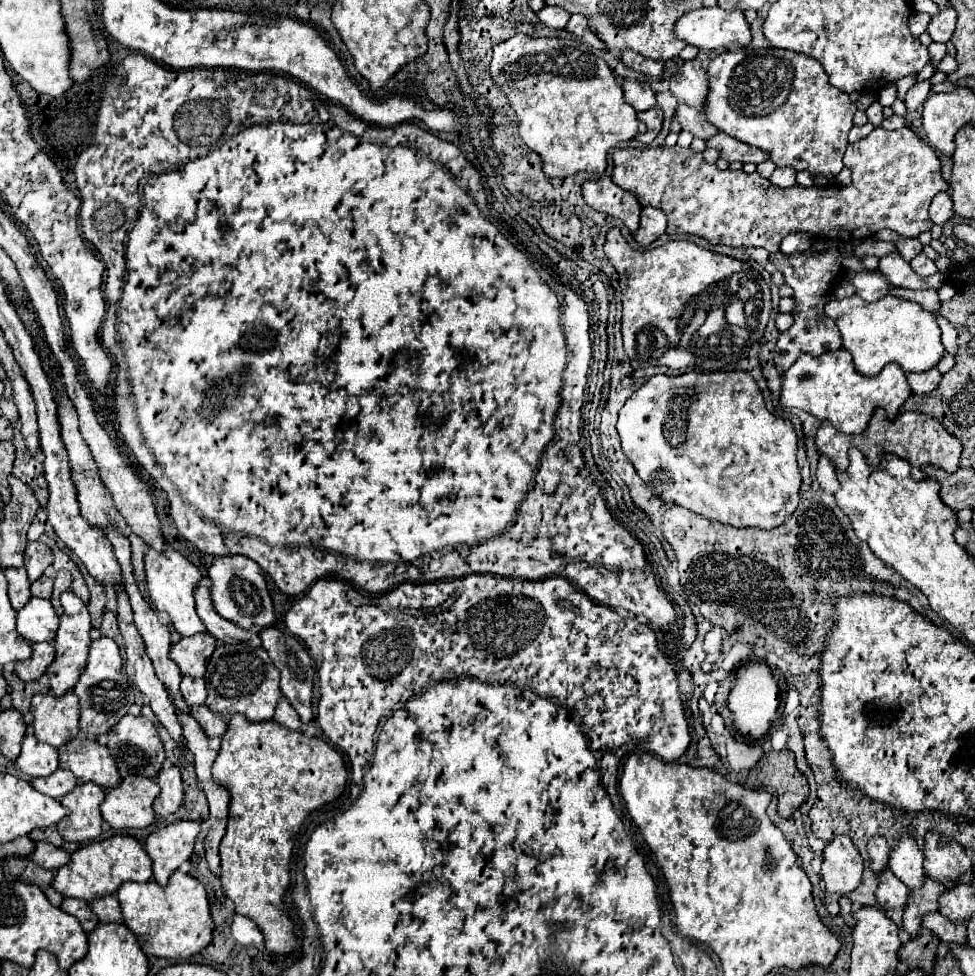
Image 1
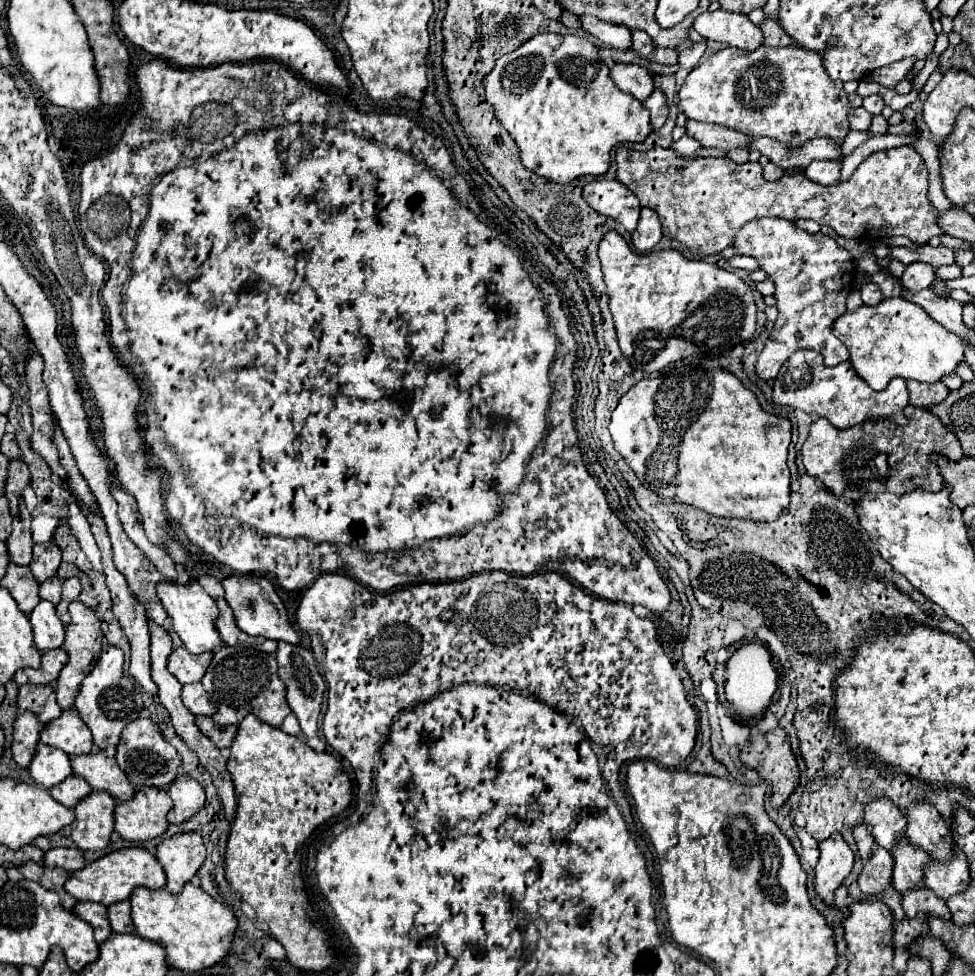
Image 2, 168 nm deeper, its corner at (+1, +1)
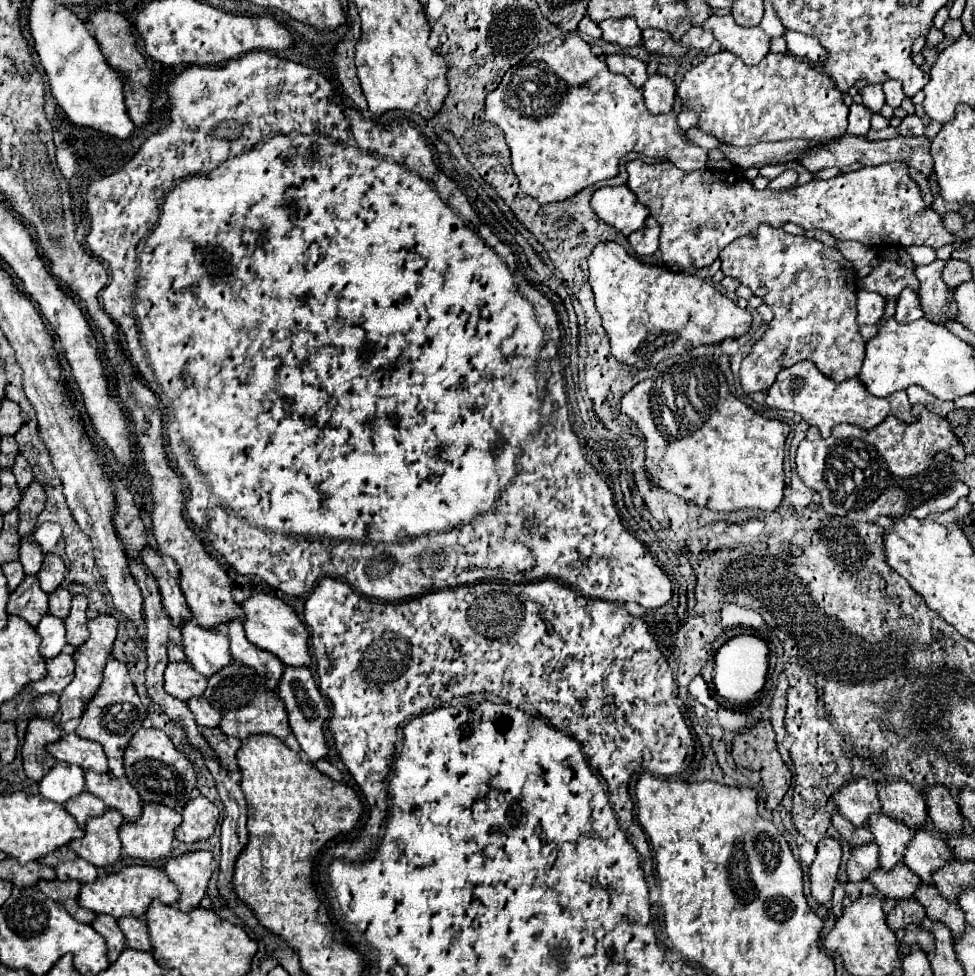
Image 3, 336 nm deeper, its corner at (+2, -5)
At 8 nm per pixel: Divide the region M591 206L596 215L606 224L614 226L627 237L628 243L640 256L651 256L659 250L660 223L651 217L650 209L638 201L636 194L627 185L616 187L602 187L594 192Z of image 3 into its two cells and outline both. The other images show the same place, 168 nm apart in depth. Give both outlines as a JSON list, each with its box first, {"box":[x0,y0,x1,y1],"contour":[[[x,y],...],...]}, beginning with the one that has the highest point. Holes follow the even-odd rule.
[{"box":[591,185,651,237],"contour":[[[627,185],[596,190],[591,206],[602,221],[620,230],[625,237],[646,228],[647,218],[651,217],[650,209],[638,201]]]},{"box":[627,217,660,256],"contour":[[[654,217],[647,218],[647,226],[627,236],[628,243],[640,256],[651,256],[659,250],[660,223]]]}]

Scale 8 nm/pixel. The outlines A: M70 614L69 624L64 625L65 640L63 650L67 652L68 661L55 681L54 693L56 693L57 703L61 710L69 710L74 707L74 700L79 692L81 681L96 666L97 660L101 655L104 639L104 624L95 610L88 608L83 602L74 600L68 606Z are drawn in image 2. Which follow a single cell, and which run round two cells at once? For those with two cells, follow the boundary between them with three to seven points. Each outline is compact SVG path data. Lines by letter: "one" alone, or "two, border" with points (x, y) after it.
A: one

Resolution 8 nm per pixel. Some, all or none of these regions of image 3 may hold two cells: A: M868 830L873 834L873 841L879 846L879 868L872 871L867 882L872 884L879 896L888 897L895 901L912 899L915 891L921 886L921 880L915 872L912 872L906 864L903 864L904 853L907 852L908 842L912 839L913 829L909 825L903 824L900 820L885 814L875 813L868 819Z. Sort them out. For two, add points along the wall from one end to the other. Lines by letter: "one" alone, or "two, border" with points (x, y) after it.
A: two, border (902, 863), (897, 863), (890, 870), (884, 870), (879, 867)

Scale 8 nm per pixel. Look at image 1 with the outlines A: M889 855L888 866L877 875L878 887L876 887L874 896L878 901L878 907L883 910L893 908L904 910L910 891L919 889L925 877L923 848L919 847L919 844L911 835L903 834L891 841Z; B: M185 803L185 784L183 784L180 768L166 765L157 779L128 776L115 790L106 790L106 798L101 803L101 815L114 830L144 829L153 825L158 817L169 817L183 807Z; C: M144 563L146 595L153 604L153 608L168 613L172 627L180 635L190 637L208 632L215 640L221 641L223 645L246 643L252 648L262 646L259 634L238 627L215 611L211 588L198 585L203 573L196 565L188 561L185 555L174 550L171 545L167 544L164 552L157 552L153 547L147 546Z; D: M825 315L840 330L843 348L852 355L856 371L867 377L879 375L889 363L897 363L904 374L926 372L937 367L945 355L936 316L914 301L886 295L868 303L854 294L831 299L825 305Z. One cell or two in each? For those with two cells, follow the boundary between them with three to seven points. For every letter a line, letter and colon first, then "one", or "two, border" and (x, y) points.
A: two, border (886, 866), (899, 878), (910, 890)
B: two, border (155, 779), (160, 792), (153, 801), (152, 808), (158, 816)
C: two, border (198, 585), (194, 594), (195, 610), (207, 631)
D: one

